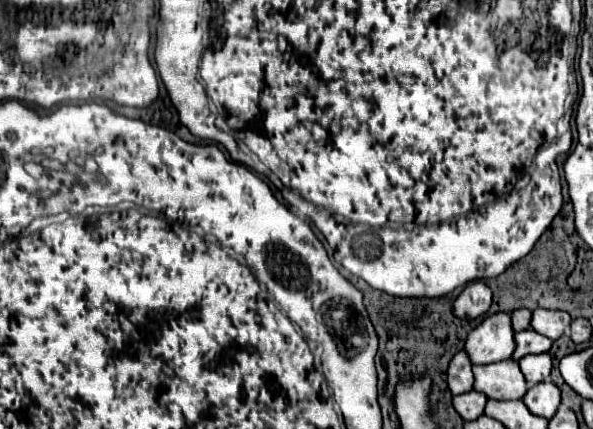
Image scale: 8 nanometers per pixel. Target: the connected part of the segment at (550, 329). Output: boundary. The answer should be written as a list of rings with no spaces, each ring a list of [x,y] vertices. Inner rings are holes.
[[[535,309],[533,317],[531,317],[531,329],[549,337],[551,341],[559,339],[565,333],[565,329],[569,327],[569,323],[571,323],[571,317],[565,311]]]

